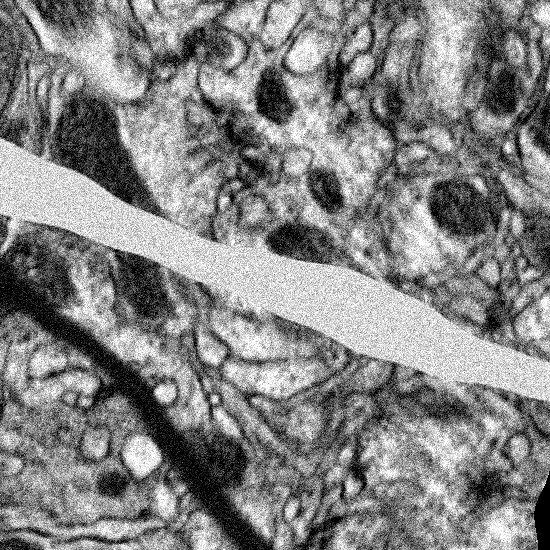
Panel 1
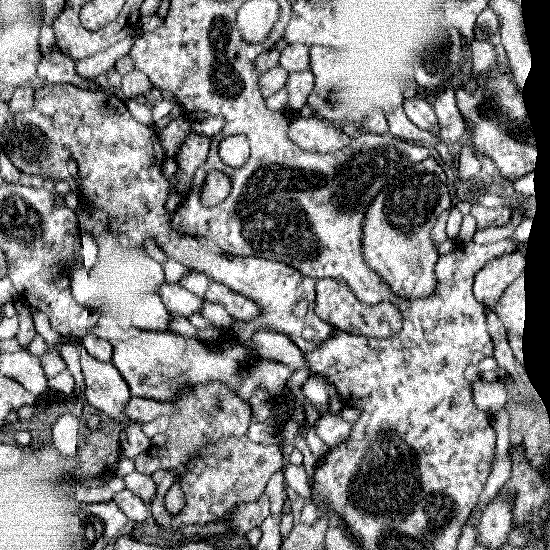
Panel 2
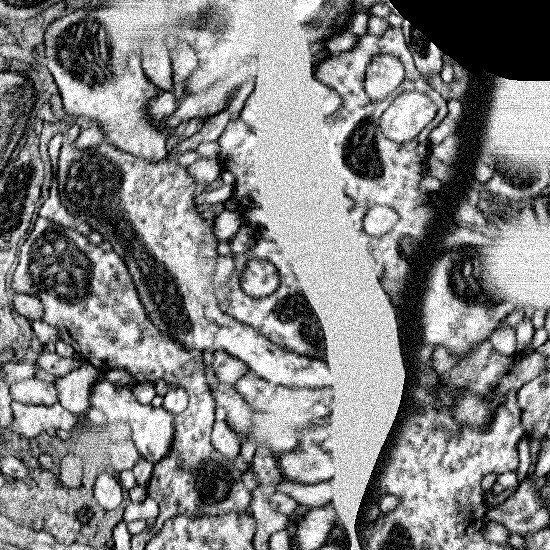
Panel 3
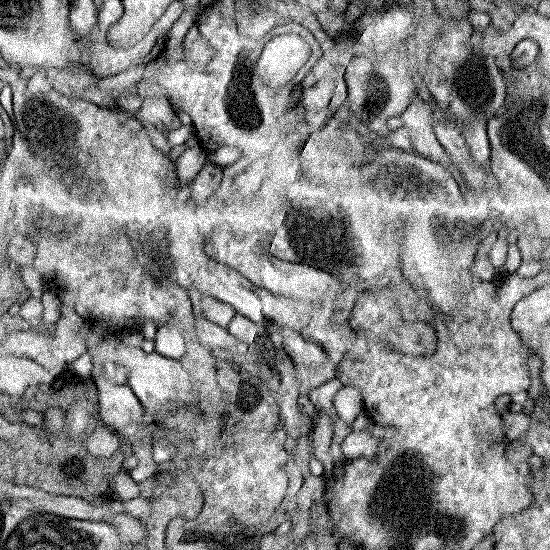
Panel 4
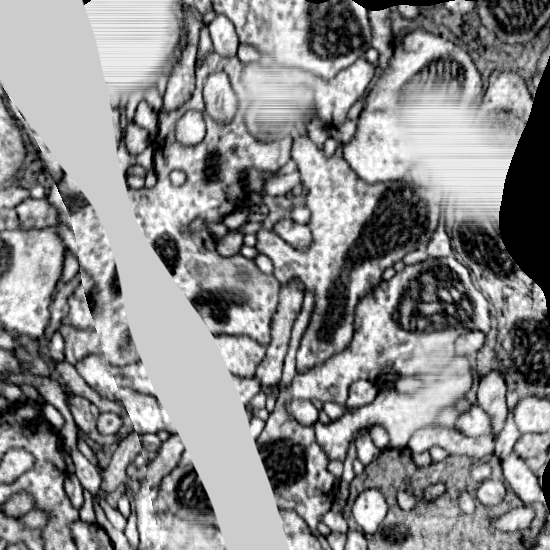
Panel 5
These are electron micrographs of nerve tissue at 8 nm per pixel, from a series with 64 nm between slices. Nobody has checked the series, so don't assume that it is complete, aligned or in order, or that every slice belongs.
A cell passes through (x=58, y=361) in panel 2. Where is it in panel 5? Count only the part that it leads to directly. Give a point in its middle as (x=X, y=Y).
(x=446, y=418)

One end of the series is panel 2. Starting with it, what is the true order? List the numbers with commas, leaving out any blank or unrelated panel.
2, 4, 3, 1, 5

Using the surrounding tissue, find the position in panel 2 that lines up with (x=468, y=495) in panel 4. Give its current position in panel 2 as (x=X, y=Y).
(x=449, y=470)

